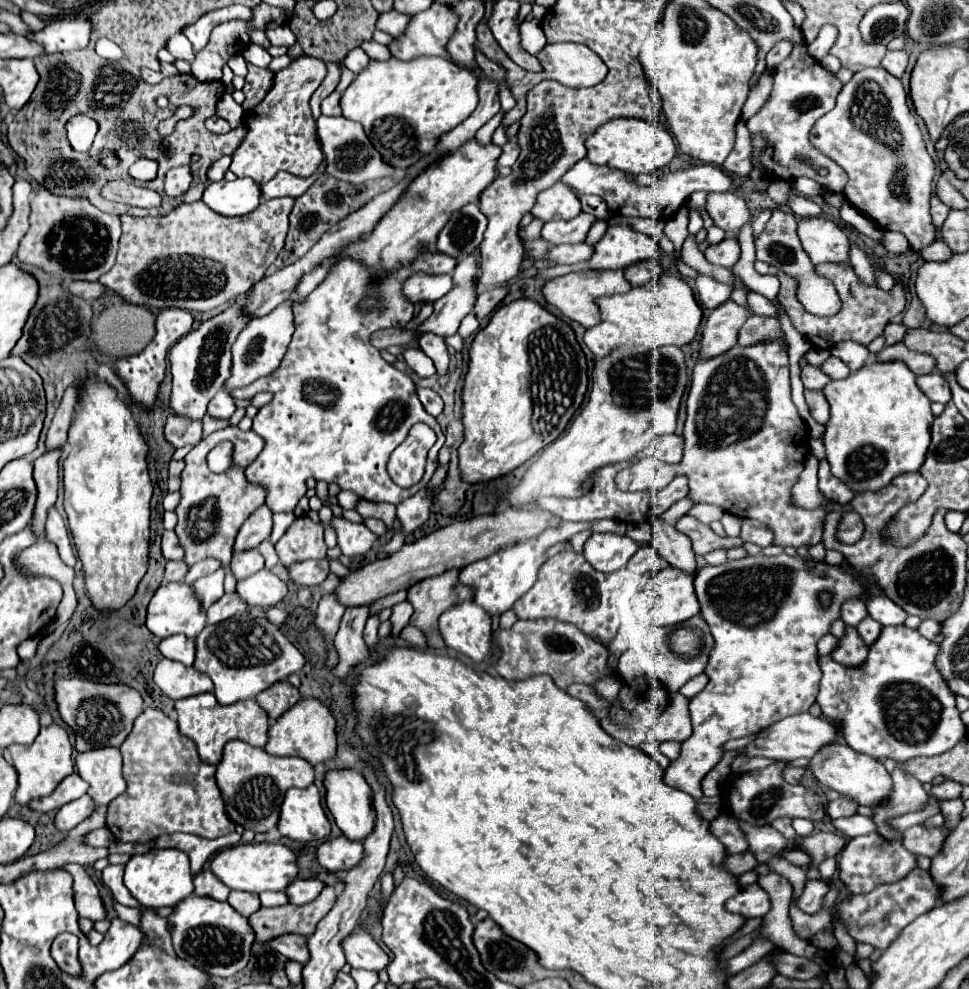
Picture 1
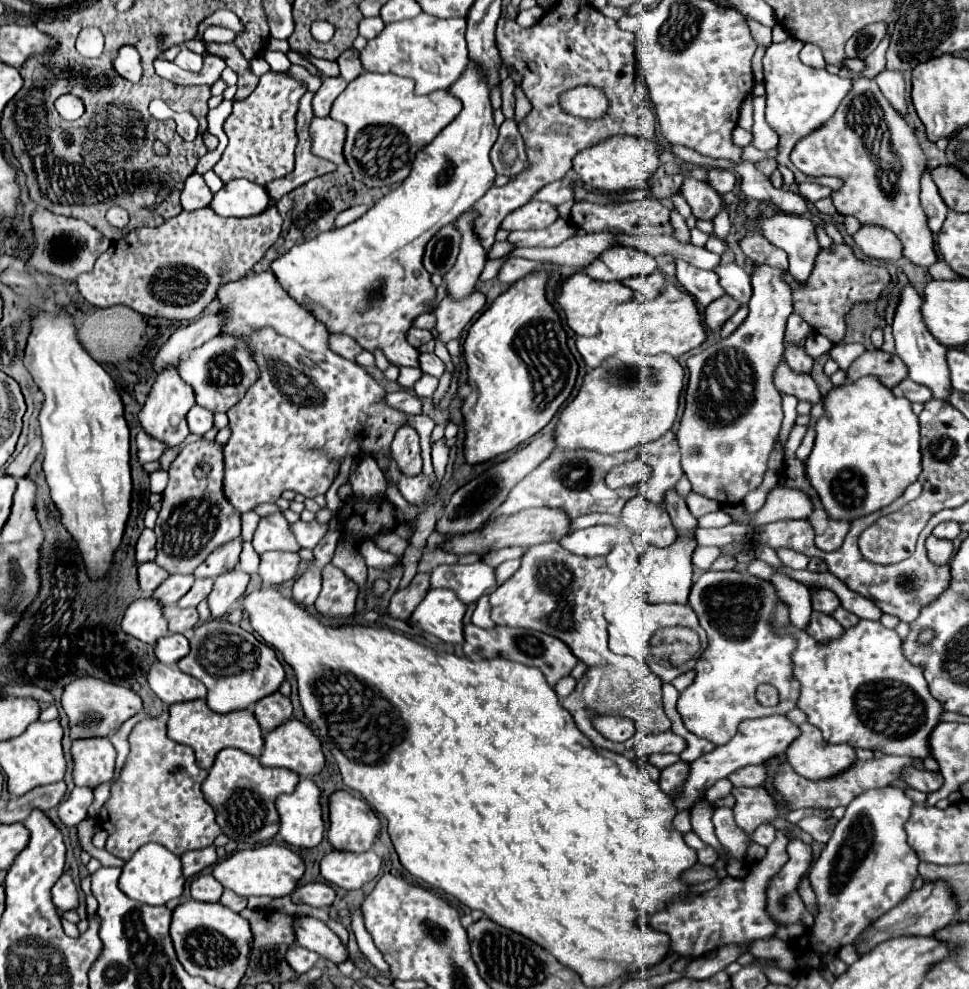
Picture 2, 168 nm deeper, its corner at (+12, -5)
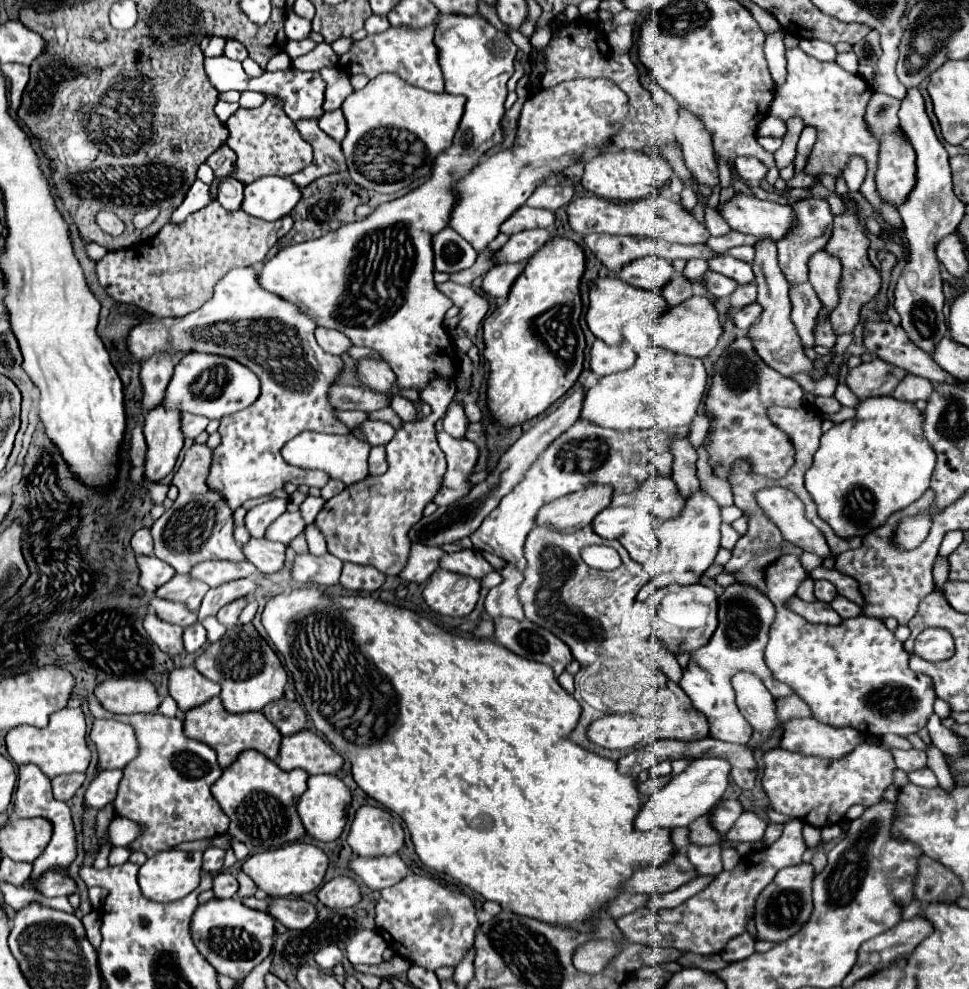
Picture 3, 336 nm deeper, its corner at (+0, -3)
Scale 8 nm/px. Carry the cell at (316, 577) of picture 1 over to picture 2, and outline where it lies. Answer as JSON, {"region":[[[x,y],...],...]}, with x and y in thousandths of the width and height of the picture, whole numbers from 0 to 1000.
{"region":[[[271,559],[267,583],[273,592],[290,592],[304,587],[311,579],[311,563],[304,559]]]}

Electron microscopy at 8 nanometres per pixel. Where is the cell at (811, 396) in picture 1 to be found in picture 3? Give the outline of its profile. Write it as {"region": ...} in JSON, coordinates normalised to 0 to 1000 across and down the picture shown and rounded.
{"region":[[[781,242],[779,246],[779,262],[777,262],[777,276],[779,284],[783,288],[783,300],[781,306],[787,310],[787,316],[783,325],[773,333],[771,341],[777,345],[777,353],[781,359],[802,377],[806,379],[818,379],[818,377],[833,377],[837,379],[837,365],[833,363],[831,355],[827,355],[827,343],[820,335],[820,329],[816,325],[816,306],[814,306],[814,286],[804,270],[802,262],[802,250],[798,242]]]}

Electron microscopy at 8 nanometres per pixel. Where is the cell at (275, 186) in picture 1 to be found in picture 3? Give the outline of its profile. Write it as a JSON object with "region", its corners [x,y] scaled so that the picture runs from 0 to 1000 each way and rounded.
{"region":[[[313,120],[311,124],[307,124],[307,130],[311,139],[325,151],[325,159],[319,169],[300,179],[302,185],[307,185],[309,189],[317,189],[319,185],[323,185],[333,177],[352,175],[358,171],[350,145],[329,130],[327,120]]]}

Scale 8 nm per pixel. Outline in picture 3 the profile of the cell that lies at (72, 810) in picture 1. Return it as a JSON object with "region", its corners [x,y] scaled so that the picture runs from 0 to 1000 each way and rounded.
{"region":[[[125,778],[104,780],[88,800],[88,814],[92,818],[106,818],[110,812],[115,812],[121,804],[125,786],[127,786]]]}

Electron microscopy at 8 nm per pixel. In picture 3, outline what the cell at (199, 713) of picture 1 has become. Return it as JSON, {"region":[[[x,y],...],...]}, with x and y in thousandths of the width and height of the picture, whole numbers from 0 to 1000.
{"region":[[[220,705],[214,711],[193,719],[191,743],[220,755],[226,763],[228,778],[234,778],[245,767],[245,763],[255,757],[263,757],[263,759],[276,763],[280,769],[284,769],[284,765],[288,763],[288,753],[290,753],[290,741],[271,721],[247,721],[247,723],[236,721],[236,719],[232,719],[226,705]]]}

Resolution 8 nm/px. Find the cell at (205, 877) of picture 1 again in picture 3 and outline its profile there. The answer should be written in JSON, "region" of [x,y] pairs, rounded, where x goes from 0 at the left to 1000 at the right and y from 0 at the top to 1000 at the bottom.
{"region":[[[230,881],[230,883],[224,883],[222,885],[222,891],[220,891],[222,907],[226,907],[226,909],[240,907],[245,903],[245,899],[247,899],[247,893],[245,893],[245,889],[238,883]]]}

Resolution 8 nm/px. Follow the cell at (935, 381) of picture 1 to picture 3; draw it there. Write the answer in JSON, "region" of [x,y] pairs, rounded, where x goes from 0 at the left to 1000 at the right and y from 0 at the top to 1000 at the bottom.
{"region":[[[934,379],[934,383],[930,383],[930,387],[924,391],[922,401],[930,403],[930,405],[948,405],[948,403],[957,403],[957,399],[963,395],[963,387],[957,383],[950,383],[946,379]]]}

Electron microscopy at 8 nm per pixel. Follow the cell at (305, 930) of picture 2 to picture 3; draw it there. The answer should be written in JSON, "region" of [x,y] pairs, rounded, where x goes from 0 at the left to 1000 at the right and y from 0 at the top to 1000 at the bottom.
{"region":[[[280,907],[276,923],[288,929],[296,939],[315,939],[327,929],[327,921],[321,913],[296,907]]]}

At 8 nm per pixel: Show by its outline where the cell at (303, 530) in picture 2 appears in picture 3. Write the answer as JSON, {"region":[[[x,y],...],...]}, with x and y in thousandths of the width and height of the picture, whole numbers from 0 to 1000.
{"region":[[[294,517],[292,521],[288,521],[278,533],[273,543],[278,547],[288,547],[288,549],[298,549],[302,543],[307,543],[315,533],[315,527],[309,519],[298,519]]]}

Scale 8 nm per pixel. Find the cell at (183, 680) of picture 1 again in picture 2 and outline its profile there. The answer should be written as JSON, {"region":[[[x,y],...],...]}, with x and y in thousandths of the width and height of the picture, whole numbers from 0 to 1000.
{"region":[[[168,670],[156,672],[152,680],[152,691],[158,697],[158,701],[172,713],[187,711],[187,709],[199,709],[201,705],[207,707],[214,701],[207,689],[189,680],[183,674],[168,672]]]}

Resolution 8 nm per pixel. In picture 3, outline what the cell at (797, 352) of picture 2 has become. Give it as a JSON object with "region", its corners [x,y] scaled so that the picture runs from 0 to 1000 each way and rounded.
{"region":[[[835,284],[816,288],[814,302],[818,308],[816,323],[822,331],[822,337],[827,343],[831,343],[831,353],[837,353],[839,351],[839,329],[841,329],[841,321],[847,314],[847,304]]]}

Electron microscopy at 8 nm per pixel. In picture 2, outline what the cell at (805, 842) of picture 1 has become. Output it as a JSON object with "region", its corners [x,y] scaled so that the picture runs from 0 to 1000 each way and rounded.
{"region":[[[818,848],[812,854],[814,871],[808,875],[808,879],[798,887],[792,907],[794,907],[794,925],[802,929],[808,935],[829,931],[833,937],[837,937],[839,927],[831,919],[825,903],[822,903],[822,893],[825,889],[837,879],[839,873],[839,858],[837,854]]]}

